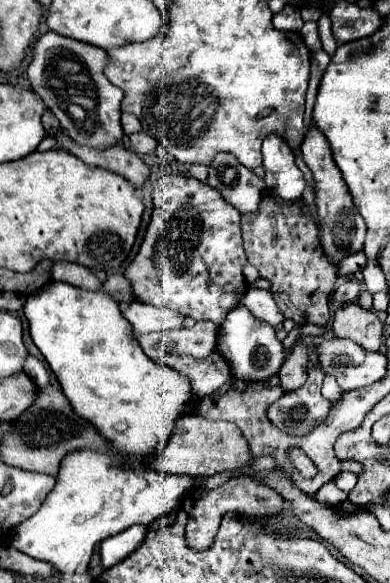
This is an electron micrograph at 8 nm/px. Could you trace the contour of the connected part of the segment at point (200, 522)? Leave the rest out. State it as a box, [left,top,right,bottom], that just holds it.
[182,475,284,551]

